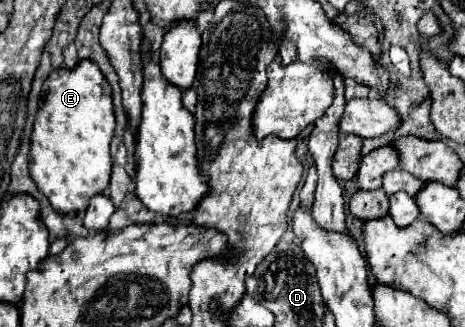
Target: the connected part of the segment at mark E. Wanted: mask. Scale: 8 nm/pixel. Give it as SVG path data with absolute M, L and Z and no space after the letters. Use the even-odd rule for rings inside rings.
M78 62L74 68L54 70L48 76L48 82L44 82L42 104L36 112L34 130L30 136L28 168L32 180L52 202L54 210L64 214L86 210L84 226L94 230L104 230L110 214L116 210L112 200L100 194L112 172L112 136L112 90L100 68L94 62Z

